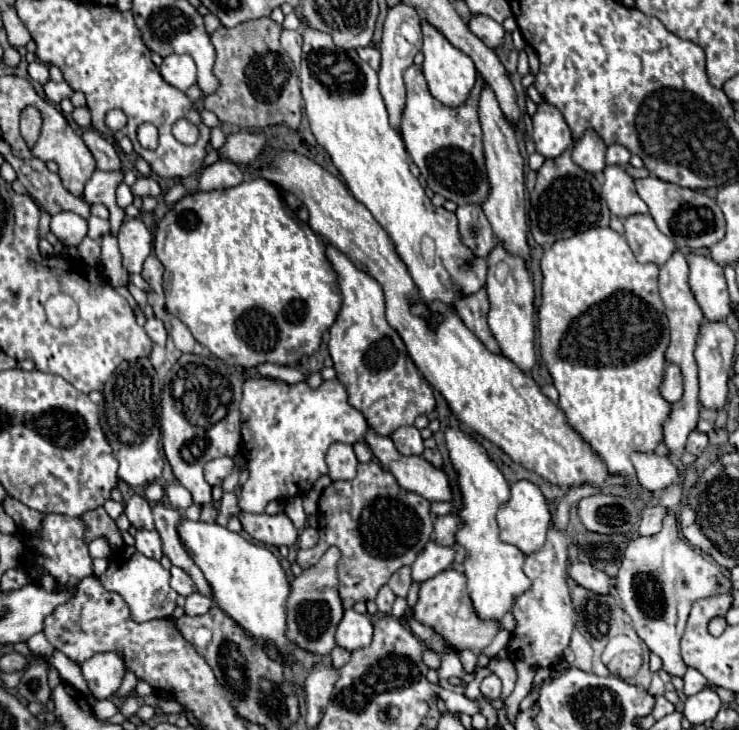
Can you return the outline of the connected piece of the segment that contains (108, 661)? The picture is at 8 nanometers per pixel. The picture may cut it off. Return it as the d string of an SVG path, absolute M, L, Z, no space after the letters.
M119 652L95 654L91 656L91 660L85 660L81 664L81 670L97 700L103 700L115 694L127 672Z

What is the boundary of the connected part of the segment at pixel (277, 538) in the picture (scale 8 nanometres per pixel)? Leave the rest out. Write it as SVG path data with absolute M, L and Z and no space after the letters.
M239 512L237 516L243 528L259 542L267 546L291 546L297 540L297 528L285 514L267 516L267 514L249 514Z

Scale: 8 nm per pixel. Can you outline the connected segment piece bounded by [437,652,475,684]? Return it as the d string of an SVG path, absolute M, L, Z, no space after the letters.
M443 652L439 654L441 658L441 664L437 668L437 674L439 678L451 678L451 676L457 676L464 684L468 684L475 677L475 672L473 674L466 673L461 666L461 660L455 652Z

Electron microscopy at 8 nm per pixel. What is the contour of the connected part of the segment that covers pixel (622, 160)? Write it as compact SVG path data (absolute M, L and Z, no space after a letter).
M611 144L607 146L607 164L627 164L631 158L629 150L625 146L619 146L619 144Z

